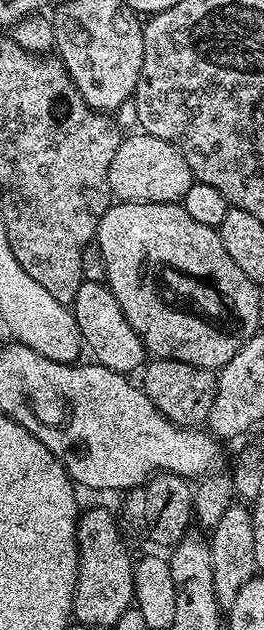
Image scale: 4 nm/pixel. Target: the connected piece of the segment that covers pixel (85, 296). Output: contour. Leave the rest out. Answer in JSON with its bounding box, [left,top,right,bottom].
[70,280,146,374]

